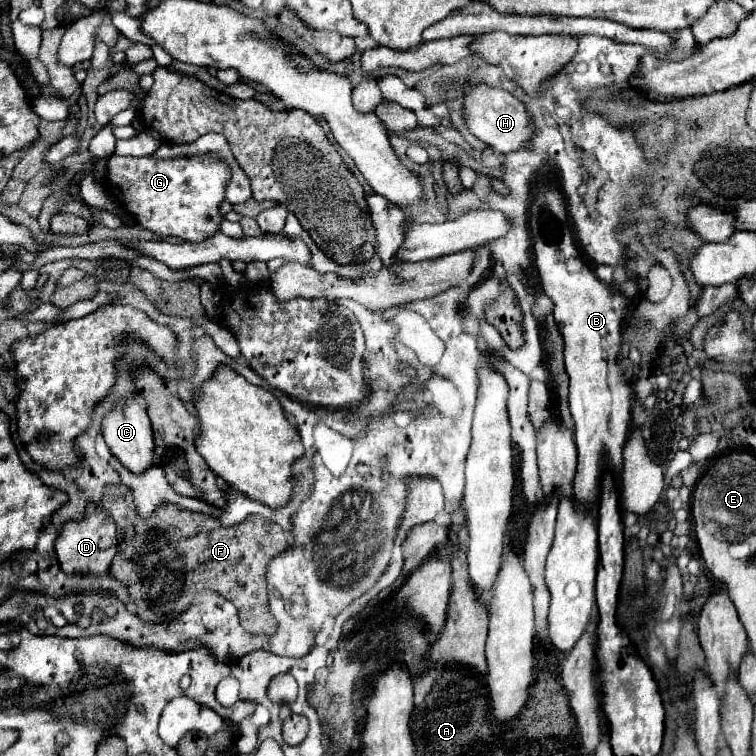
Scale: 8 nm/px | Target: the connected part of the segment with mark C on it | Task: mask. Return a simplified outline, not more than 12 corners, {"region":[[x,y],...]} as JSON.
{"region":[[136,401],[102,421],[112,455],[134,475],[154,465],[154,431]]}

